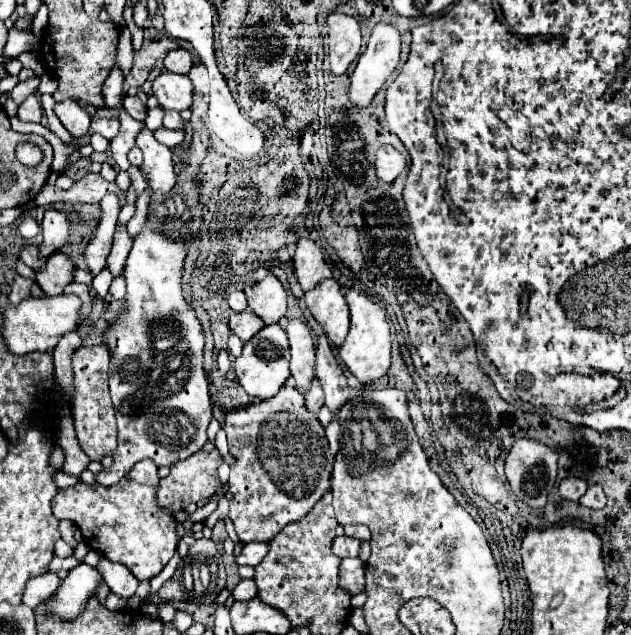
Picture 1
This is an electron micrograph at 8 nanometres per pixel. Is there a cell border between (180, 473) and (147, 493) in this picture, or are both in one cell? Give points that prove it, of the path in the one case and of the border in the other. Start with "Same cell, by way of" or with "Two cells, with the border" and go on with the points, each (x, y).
Two cells, with the border (162, 479), (157, 490), (157, 500), (162, 507), (169, 508), (174, 515), (179, 516)

